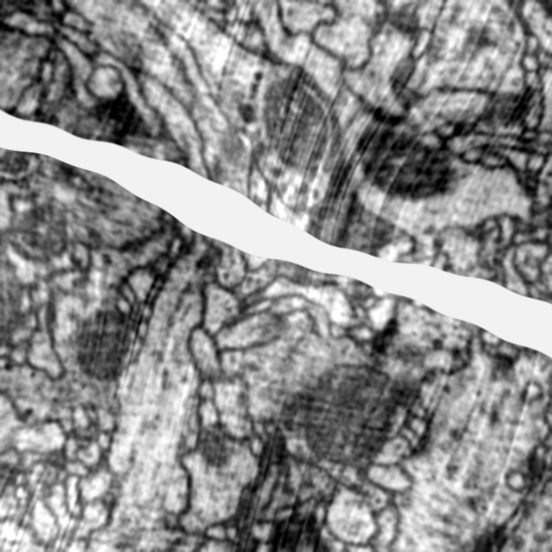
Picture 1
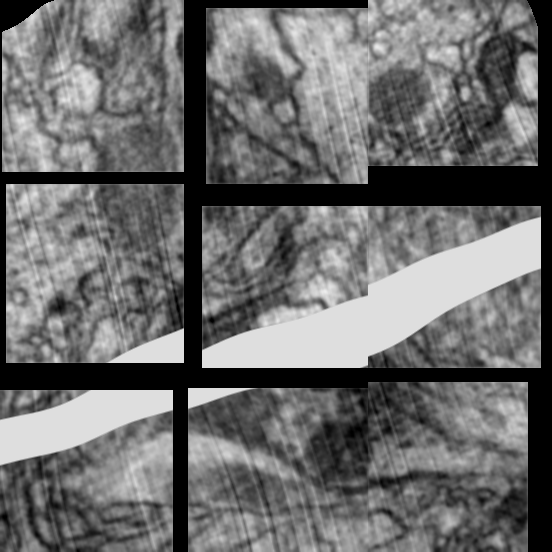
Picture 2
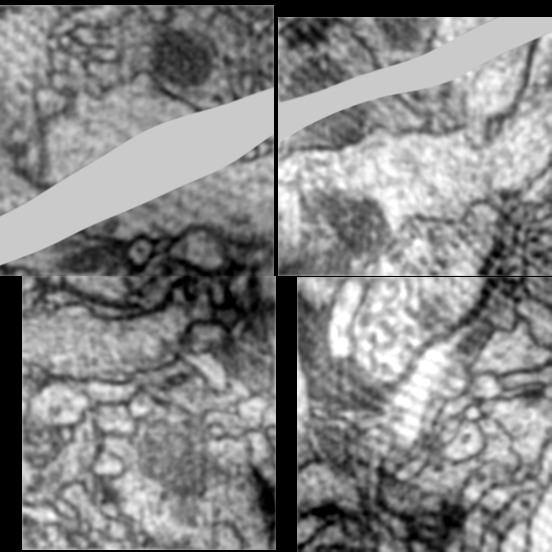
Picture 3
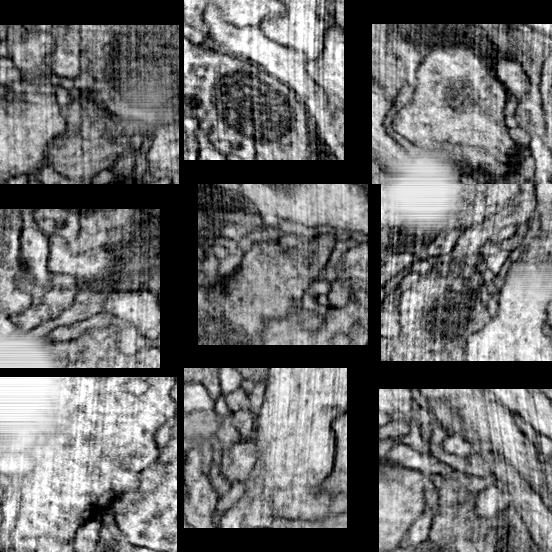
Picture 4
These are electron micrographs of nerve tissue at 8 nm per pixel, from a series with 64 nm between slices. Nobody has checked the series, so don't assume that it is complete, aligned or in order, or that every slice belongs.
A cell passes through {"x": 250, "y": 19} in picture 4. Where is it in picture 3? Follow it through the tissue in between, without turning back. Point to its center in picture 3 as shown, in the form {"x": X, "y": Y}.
{"x": 542, "y": 327}

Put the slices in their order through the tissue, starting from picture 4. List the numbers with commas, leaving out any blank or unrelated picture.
4, 1, 2, 3

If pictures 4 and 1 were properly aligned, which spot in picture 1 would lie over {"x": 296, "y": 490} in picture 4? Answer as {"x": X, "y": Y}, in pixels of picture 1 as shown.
{"x": 150, "y": 524}

